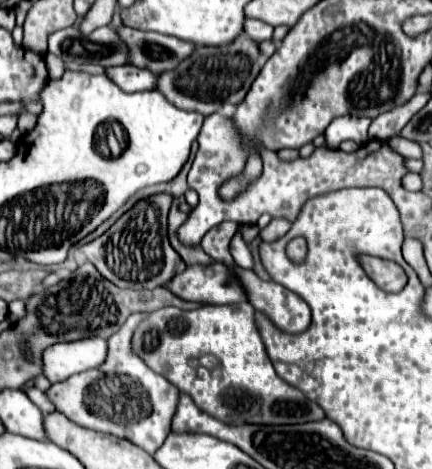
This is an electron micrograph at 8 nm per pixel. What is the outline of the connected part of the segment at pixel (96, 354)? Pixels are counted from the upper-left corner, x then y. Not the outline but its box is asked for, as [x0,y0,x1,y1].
[43,337,107,383]

